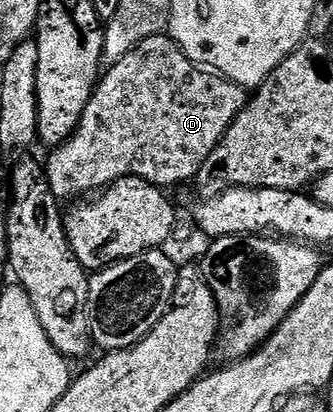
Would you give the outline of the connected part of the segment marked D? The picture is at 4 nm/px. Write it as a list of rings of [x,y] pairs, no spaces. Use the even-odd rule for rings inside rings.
[[[161,35],[146,39],[142,43],[138,43],[138,47],[134,47],[134,51],[122,55],[122,59],[111,62],[107,66],[106,72],[101,76],[100,84],[92,92],[92,98],[82,115],[82,119],[78,123],[78,127],[61,145],[55,146],[49,152],[52,154],[49,155],[48,161],[46,160],[46,168],[48,170],[48,178],[50,179],[50,187],[54,191],[54,195],[60,198],[61,202],[72,203],[77,199],[84,199],[89,195],[99,194],[107,189],[109,185],[114,184],[115,181],[123,177],[137,177],[143,181],[148,181],[151,185],[159,185],[161,187],[176,185],[179,181],[191,182],[200,173],[200,169],[206,163],[206,159],[210,159],[214,147],[218,147],[218,143],[226,135],[230,123],[234,123],[234,119],[244,110],[245,104],[246,90],[242,86],[234,83],[229,77],[224,77],[221,73],[207,67],[201,67],[196,62],[191,61],[180,49],[180,44],[173,41],[171,36]]]

